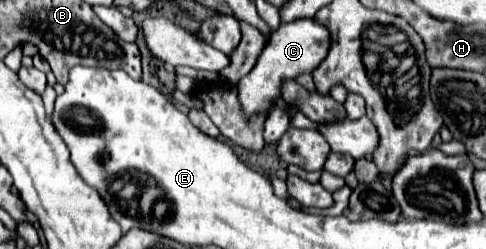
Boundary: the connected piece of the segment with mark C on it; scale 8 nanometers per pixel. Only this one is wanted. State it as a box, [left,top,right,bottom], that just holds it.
[238,17,330,115]

